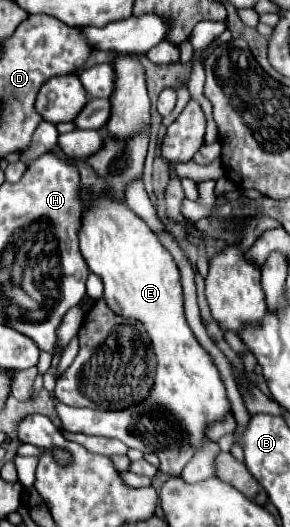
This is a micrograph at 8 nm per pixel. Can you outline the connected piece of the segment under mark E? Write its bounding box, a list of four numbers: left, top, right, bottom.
[44,159,230,475]

